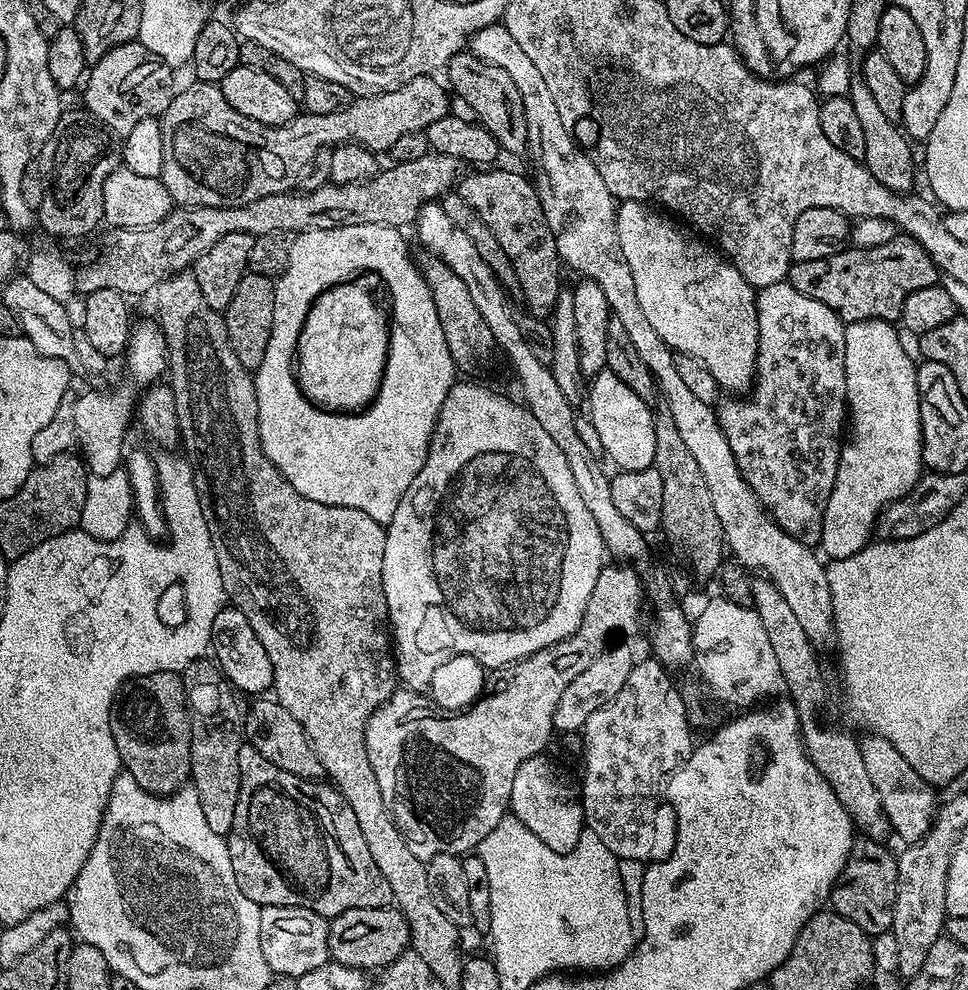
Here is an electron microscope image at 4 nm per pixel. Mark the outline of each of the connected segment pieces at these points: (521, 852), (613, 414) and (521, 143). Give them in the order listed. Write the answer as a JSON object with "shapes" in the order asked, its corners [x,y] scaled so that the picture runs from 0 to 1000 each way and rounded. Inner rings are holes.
{"shapes":[[[[541,833],[510,834],[510,838],[506,838],[506,842],[502,842],[502,846],[494,858],[494,863],[498,867],[498,875],[502,875],[502,884],[506,886],[506,931],[503,940],[508,941],[506,966],[514,982],[519,982],[519,947],[560,947],[562,952],[558,952],[558,954],[562,954],[562,979],[567,984],[573,983],[575,980],[627,980],[639,976],[648,966],[652,966],[653,959],[659,953],[659,946],[651,935],[649,916],[647,915],[647,899],[643,899],[642,870],[633,861],[626,859],[626,854],[622,852],[622,846],[618,846],[618,842],[605,838],[600,842],[596,857],[587,863],[572,862],[567,855],[562,856],[562,877],[552,877],[552,861],[550,861],[550,853],[543,853],[543,838]]],[[[623,375],[611,381],[606,393],[606,419],[618,434],[619,445],[623,460],[629,461],[637,470],[639,476],[667,475],[675,472],[677,467],[677,419],[670,405],[659,402],[638,378]],[[671,412],[671,413],[669,413]]],[[[477,51],[469,59],[465,59],[461,76],[466,92],[490,109],[492,121],[504,129],[506,135],[510,135],[522,155],[545,154],[545,120],[539,107],[539,95],[535,95],[535,87],[531,87],[527,75],[523,75],[519,67],[510,67],[494,59],[487,51]]]]}

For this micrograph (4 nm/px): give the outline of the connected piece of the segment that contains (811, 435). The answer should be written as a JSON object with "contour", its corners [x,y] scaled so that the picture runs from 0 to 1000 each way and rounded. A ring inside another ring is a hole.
{"contour":[[[813,283],[784,292],[781,297],[781,312],[783,313],[783,337],[785,338],[783,362],[781,363],[781,383],[772,402],[752,402],[752,405],[749,403],[743,409],[744,429],[750,438],[750,446],[754,446],[754,455],[758,455],[758,465],[767,483],[771,483],[775,495],[779,495],[779,499],[785,504],[789,514],[796,519],[798,526],[808,535],[812,535],[812,539],[824,543],[830,549],[843,552],[846,551],[849,539],[851,512],[853,507],[857,507],[857,495],[862,495],[862,483],[866,479],[868,470],[870,441],[874,436],[874,421],[876,420],[874,374],[872,373],[872,359],[874,358],[872,332],[874,328],[866,317],[862,317],[862,313],[857,313],[857,309],[853,309],[841,301],[833,301],[833,297],[824,297],[824,293],[820,293],[820,289]]]}

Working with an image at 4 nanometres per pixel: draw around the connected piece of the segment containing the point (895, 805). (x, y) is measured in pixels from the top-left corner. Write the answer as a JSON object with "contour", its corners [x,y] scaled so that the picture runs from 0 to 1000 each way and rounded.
{"contour":[[[904,741],[893,742],[897,743],[887,744],[890,771],[895,773],[895,779],[899,782],[899,790],[903,790],[903,798],[907,798],[907,806],[911,810],[911,818],[915,822],[920,839],[927,840],[934,847],[935,854],[945,853],[959,840],[959,835],[963,833],[963,825],[968,823],[968,797],[959,792],[957,786],[952,786],[952,782],[948,782],[948,778],[944,778],[944,774],[940,774],[940,770],[936,770],[932,762],[928,762],[928,758],[924,758],[924,749],[915,749],[915,745]]]}

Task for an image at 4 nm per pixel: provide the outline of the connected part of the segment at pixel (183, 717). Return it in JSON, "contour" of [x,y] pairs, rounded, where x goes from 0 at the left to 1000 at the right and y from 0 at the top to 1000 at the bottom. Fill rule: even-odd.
{"contour":[[[164,679],[163,681],[151,681],[150,683],[138,683],[125,694],[116,717],[116,744],[122,754],[122,762],[127,779],[132,780],[151,798],[160,804],[176,804],[182,800],[198,783],[198,771],[196,770],[196,754],[198,753],[198,725],[194,721],[194,710],[190,700],[189,686],[181,679]]]}

